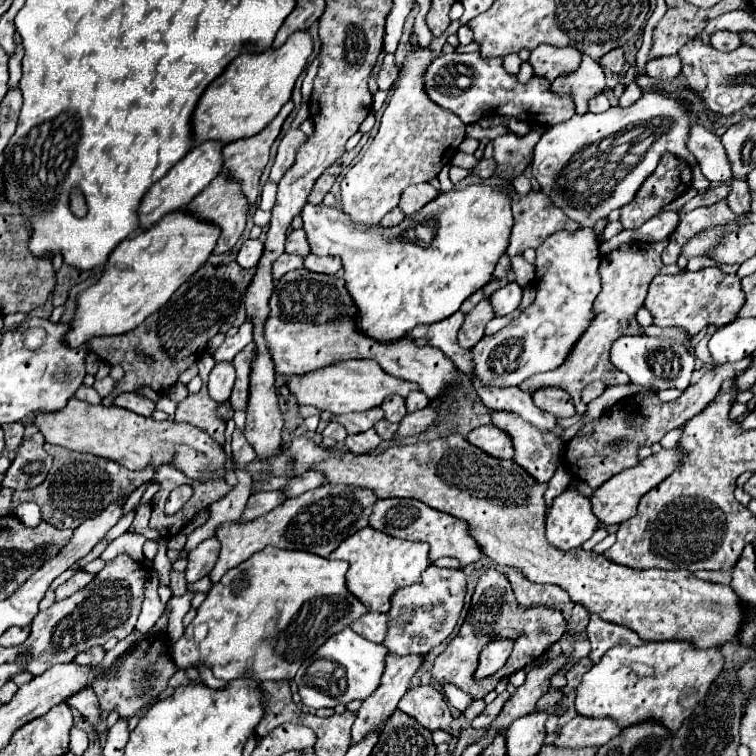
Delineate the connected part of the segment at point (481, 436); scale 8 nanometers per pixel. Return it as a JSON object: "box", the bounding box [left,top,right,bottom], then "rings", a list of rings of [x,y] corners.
{"box":[467,423,515,459],"rings":[[[487,423],[483,427],[473,429],[467,435],[467,441],[473,443],[475,447],[483,449],[485,453],[499,457],[499,459],[511,459],[513,453],[515,453],[513,443],[511,443],[511,435],[499,431],[493,423]]]}

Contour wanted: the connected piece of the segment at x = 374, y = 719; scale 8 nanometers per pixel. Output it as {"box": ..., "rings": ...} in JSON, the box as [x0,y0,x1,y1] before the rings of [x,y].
{"box":[353,655,425,743],"rings":[[[387,655],[381,685],[375,689],[375,695],[363,701],[353,723],[353,743],[361,741],[369,731],[373,731],[385,717],[389,717],[397,709],[397,703],[409,691],[411,677],[423,665],[423,661],[425,655]]]}

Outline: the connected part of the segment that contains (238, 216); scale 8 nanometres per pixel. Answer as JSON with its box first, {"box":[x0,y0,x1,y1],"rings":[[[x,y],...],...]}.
{"box":[185,171,249,253],"rings":[[[223,171],[185,209],[221,227],[223,233],[213,253],[225,253],[237,243],[245,229],[249,203],[243,199],[243,195],[239,195],[239,191],[235,191],[231,175]]]}

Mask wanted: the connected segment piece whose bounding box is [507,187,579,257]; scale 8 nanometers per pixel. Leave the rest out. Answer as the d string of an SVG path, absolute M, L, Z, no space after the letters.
M509 187L509 191L513 195L513 219L515 219L515 225L513 225L513 231L511 231L511 243L509 243L509 249L507 249L509 257L521 255L529 247L537 249L549 235L553 235L553 233L557 233L561 229L567 229L567 231L579 229L579 223L571 221L561 209L557 209L545 193L531 191L529 195L523 197L513 187Z

